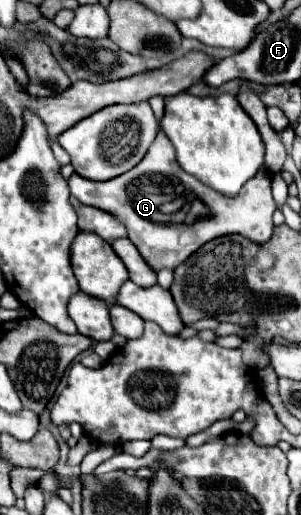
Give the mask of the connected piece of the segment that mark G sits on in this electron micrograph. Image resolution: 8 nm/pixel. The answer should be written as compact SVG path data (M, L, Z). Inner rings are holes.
M160 130L144 160L130 172L106 182L92 182L72 174L68 186L72 196L76 196L82 204L100 208L120 220L146 264L154 272L160 272L164 268L178 268L178 264L182 264L202 244L222 234L242 234L244 238L258 244L270 240L274 230L272 214L276 210L276 202L270 192L270 178L272 176L268 168L260 168L258 174L242 186L238 196L222 196L180 168L174 156L174 146ZM194 204L206 206L206 216L200 214L194 218L194 214L188 214ZM184 208L186 214L178 214Z

